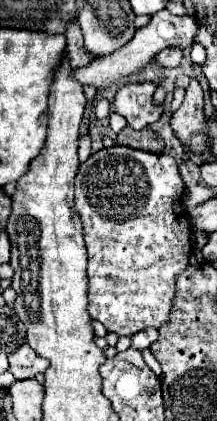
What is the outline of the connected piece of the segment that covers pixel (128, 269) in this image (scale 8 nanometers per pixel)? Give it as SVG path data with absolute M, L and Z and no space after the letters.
M114 145L114 147L104 147L96 153L92 153L78 169L76 175L76 211L82 219L84 225L84 239L86 239L86 247L88 247L88 277L90 277L90 287L88 287L88 297L90 297L90 317L100 321L108 331L114 331L116 335L134 335L146 327L160 327L168 321L168 313L170 313L170 303L172 303L172 295L176 291L176 275L180 275L180 271L184 271L188 267L188 257L192 255L192 229L188 223L188 213L182 209L182 193L184 193L184 183L180 179L178 173L178 165L174 161L174 157L170 155L154 155L148 151L140 151L140 149L132 149L132 147L124 147L124 145Z

